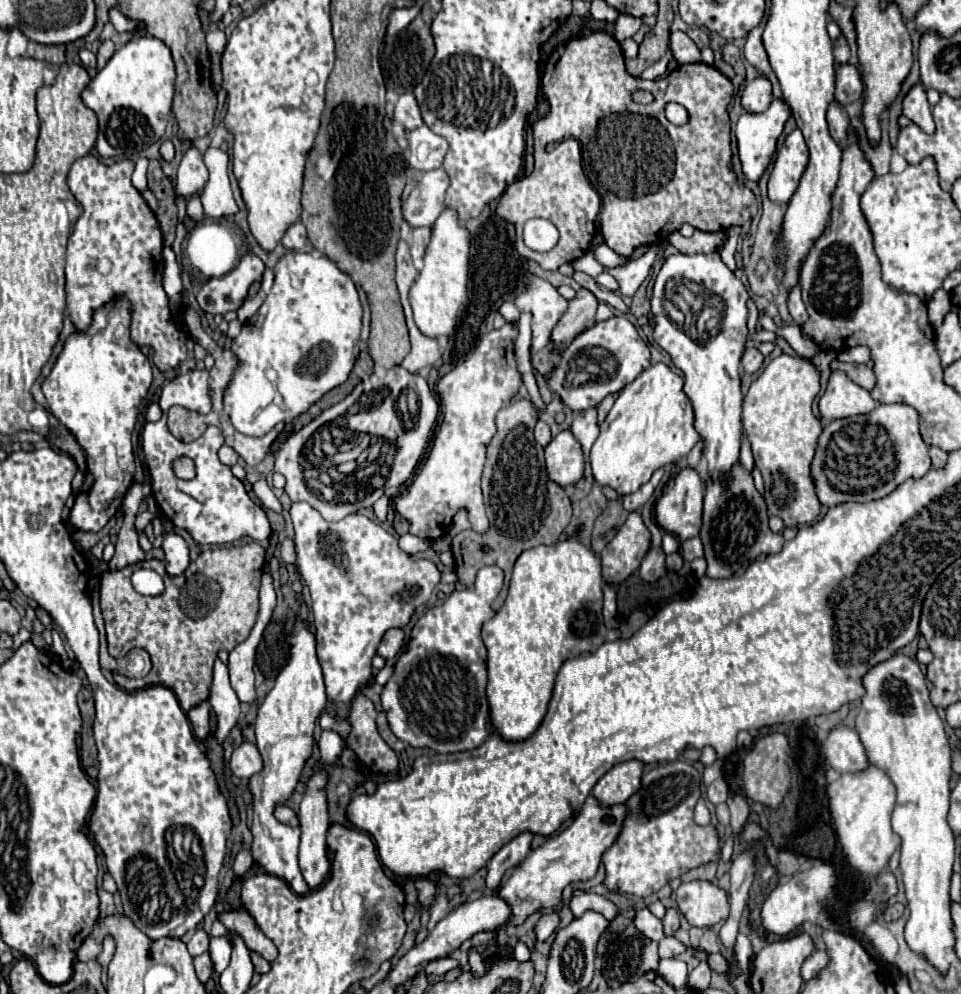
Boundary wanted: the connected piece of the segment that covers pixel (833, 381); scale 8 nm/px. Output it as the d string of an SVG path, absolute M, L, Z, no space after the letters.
M832 371L828 379L828 387L818 401L818 409L824 423L860 415L860 413L870 413L876 405L878 403L872 399L872 395L860 385L856 385L842 371Z

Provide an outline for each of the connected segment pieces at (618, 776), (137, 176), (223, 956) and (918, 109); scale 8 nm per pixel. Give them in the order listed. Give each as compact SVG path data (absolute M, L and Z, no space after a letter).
M624 761L614 765L592 789L592 795L602 805L616 805L626 803L636 789L640 789L640 777L642 777L642 763L640 761Z
M138 159L136 161L136 169L134 169L134 175L132 175L132 185L138 189L138 191L146 191L146 167L148 167L148 159Z
M212 943L210 945L210 957L216 973L222 973L230 963L230 945L228 943Z
M918 83L910 89L910 93L902 101L902 109L904 109L904 115L914 125L918 125L924 133L934 133L932 111L930 111L930 105L926 101L926 89L922 87L922 83Z

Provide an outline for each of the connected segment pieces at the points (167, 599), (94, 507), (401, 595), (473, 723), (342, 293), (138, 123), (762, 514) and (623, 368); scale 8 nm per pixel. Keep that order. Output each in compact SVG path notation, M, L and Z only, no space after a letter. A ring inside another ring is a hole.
M246 543L230 549L214 547L200 553L188 567L188 571L198 571L198 575L184 575L184 585L176 585L176 579L166 573L164 561L158 559L140 561L120 571L106 571L99 580L99 597L110 655L122 657L132 647L142 647L152 657L152 671L146 677L130 679L112 673L114 681L126 691L138 691L148 685L170 685L184 711L206 701L218 651L232 651L250 635L256 623L262 565L264 547ZM136 569L156 569L164 577L166 593L160 597L136 593L130 583Z
M126 299L100 307L86 333L72 333L52 373L42 383L52 415L70 429L86 451L88 471L70 511L70 523L80 531L100 531L116 515L124 493L134 481L130 435L136 425L140 401L152 383L152 367L130 341L128 331L120 337L116 335L118 327L130 327L130 303Z
M294 503L290 509L290 517L294 521L296 531L296 553L298 565L302 561L302 579L310 589L312 595L312 613L316 625L316 655L320 667L324 669L324 683L326 695L334 703L334 719L346 721L350 717L352 699L356 693L362 691L372 679L372 657L376 655L376 647L382 641L384 633L392 627L404 627L410 621L410 615L418 605L424 605L436 585L440 583L440 571L428 559L410 559L404 553L396 537L390 535L382 525L376 525L372 519L364 515L348 515L340 521L326 521L316 509L308 503ZM324 535L336 535L340 547L340 561L336 563L332 557L322 555L322 539Z
M482 567L472 589L454 591L446 601L426 611L412 629L410 649L398 657L396 671L382 691L382 707L398 739L412 747L428 747L438 753L456 753L478 747L488 735L488 701L486 701L486 647L480 639L480 627L494 617L492 601L500 593L504 573L500 567Z
M286 253L286 255L282 255L282 259L274 265L274 285L272 285L270 293L266 295L266 299L264 299L264 303L260 305L260 309L242 325L238 337L232 341L232 347L230 347L230 351L232 351L232 353L236 355L236 359L240 361L240 365L236 367L232 379L230 379L230 383L228 383L228 387L226 387L226 391L224 391L224 411L228 413L232 425L234 425L240 433L244 433L244 435L252 435L252 437L266 435L268 429L272 429L278 421L284 421L284 423L286 423L286 421L292 421L294 417L298 417L300 413L304 413L310 405L314 405L324 393L328 393L330 389L334 389L334 387L338 387L340 383L344 383L344 381L348 379L354 363L356 363L358 353L360 353L360 327L362 327L362 305L360 305L360 299L358 299L358 293L356 293L356 285L354 285L354 281L352 281L346 273L342 273L326 255L320 255L320 253ZM302 361L304 361L304 367L318 367L318 373L316 373L316 375L310 375L310 373L304 373L304 371L300 373ZM268 369L272 369L272 371L276 373L276 377L278 377L278 379L276 379L276 393L278 393L280 399L282 399L282 407L278 407L278 409L272 407L272 409L270 409L270 423L266 423L266 421L268 421L268 413L262 415L262 411L266 411L268 405L274 401L274 399L268 399L268 377L266 377L266 371L268 371Z
M152 35L134 37L112 55L106 67L98 71L98 75L90 81L90 85L82 93L84 105L98 115L100 131L98 131L96 149L100 157L134 157L164 135L174 97L174 79L176 79L176 71L174 71L174 61L170 57L170 49Z
M742 465L732 467L732 481L728 487L712 481L706 483L704 523L700 539L704 545L704 557L708 561L706 575L716 579L734 577L742 573L756 557L780 553L780 549L784 547L784 537L768 529L766 503L756 491L752 475Z
M610 317L578 335L562 353L558 369L550 377L550 389L558 393L572 411L598 407L608 395L622 391L646 367L650 367L650 349L638 335L638 329L626 317Z

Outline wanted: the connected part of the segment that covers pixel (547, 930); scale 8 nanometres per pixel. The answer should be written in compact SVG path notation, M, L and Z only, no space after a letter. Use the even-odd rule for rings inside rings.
M554 913L552 915L552 921L542 921L542 917L536 921L536 925L534 925L534 935L536 935L536 941L538 943L542 943L542 941L546 941L554 931L556 931L556 927L560 925L560 919L558 919L558 913Z

